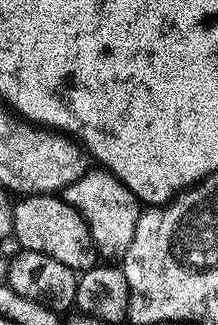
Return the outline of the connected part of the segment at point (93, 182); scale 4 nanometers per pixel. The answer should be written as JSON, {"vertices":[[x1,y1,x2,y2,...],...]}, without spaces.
{"vertices":[[101,167,91,168,76,183,64,190,64,199,84,219,98,248,99,258,121,259,136,235,136,223,140,212,140,202,124,183]]}

